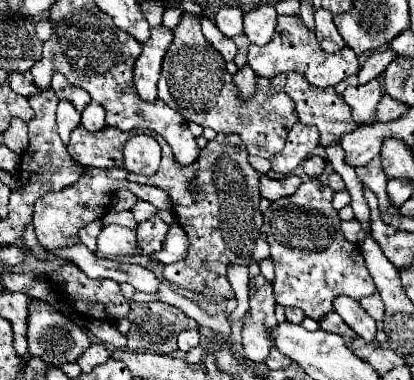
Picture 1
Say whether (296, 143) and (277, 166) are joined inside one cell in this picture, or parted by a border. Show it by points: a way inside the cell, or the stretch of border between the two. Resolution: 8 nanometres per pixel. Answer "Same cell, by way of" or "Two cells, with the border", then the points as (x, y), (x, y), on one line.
Same cell, by way of (293, 159)

